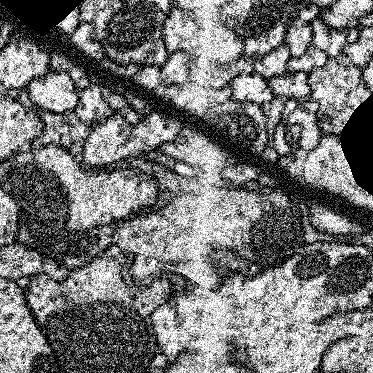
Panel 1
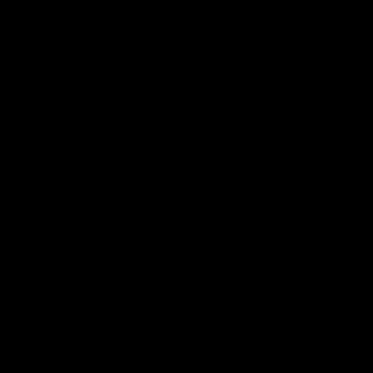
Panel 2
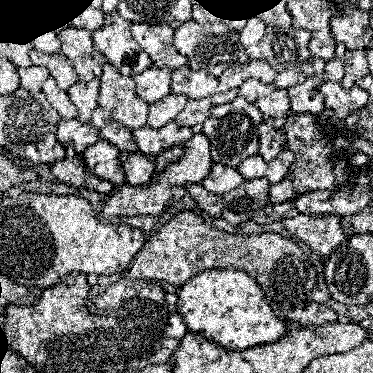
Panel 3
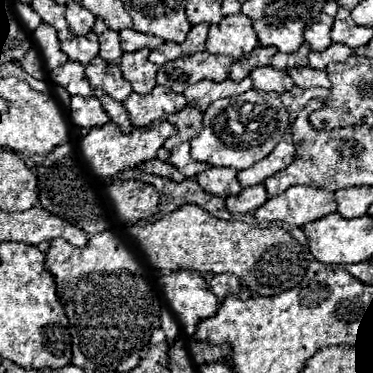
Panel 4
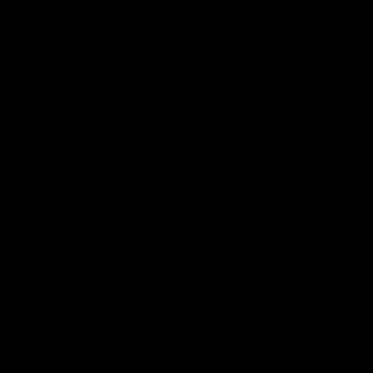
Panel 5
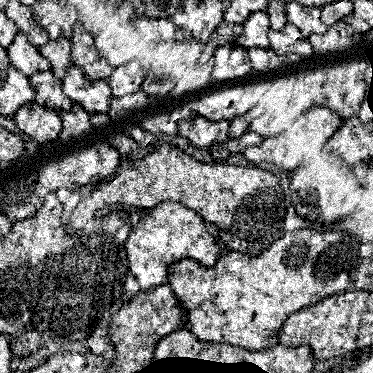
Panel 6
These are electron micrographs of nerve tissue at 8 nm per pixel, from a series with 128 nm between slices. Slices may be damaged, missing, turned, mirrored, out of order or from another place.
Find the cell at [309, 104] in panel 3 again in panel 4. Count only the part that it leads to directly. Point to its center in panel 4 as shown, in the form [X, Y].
[267, 79]

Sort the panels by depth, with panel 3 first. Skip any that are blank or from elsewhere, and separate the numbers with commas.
3, 6, 1, 4

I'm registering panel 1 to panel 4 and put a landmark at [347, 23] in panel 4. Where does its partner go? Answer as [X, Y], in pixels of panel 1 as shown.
[328, 23]

